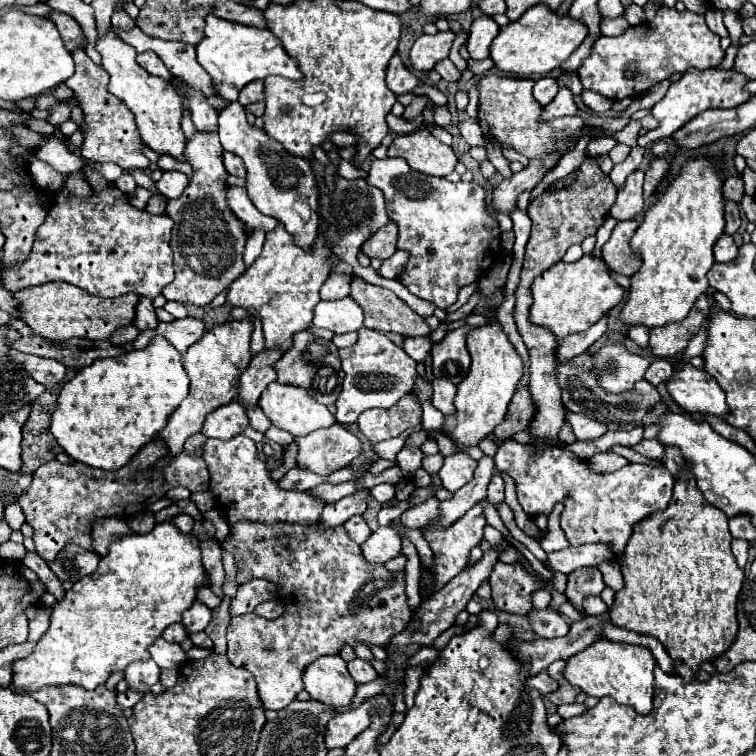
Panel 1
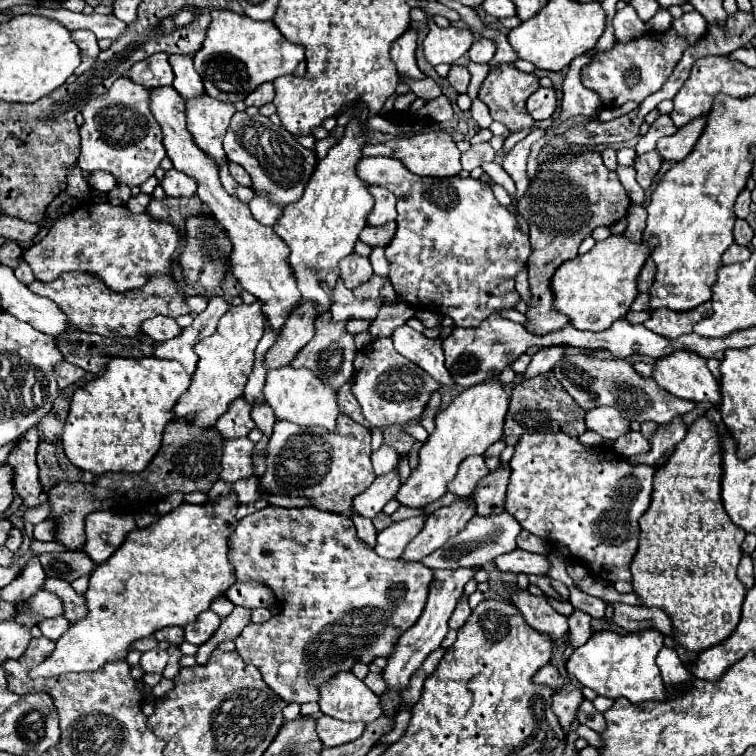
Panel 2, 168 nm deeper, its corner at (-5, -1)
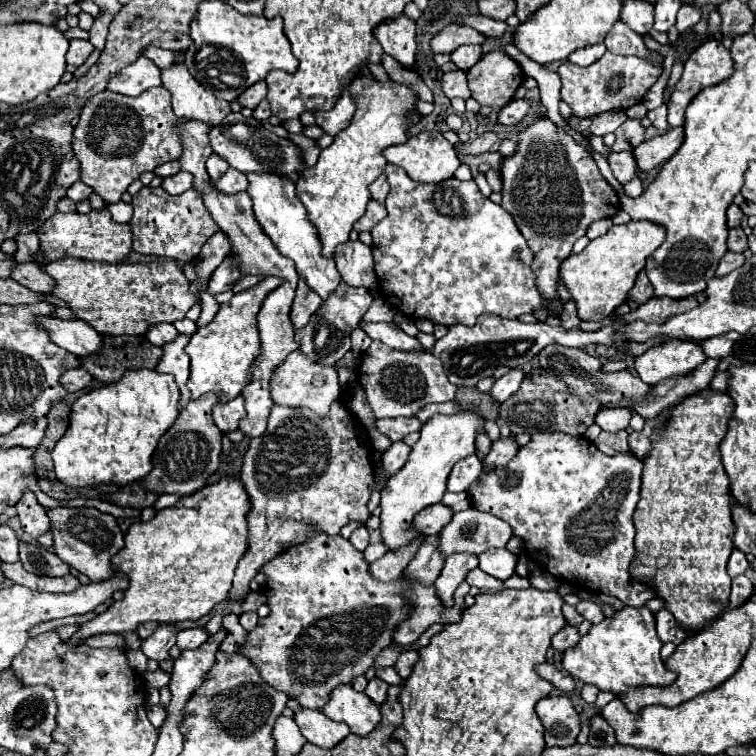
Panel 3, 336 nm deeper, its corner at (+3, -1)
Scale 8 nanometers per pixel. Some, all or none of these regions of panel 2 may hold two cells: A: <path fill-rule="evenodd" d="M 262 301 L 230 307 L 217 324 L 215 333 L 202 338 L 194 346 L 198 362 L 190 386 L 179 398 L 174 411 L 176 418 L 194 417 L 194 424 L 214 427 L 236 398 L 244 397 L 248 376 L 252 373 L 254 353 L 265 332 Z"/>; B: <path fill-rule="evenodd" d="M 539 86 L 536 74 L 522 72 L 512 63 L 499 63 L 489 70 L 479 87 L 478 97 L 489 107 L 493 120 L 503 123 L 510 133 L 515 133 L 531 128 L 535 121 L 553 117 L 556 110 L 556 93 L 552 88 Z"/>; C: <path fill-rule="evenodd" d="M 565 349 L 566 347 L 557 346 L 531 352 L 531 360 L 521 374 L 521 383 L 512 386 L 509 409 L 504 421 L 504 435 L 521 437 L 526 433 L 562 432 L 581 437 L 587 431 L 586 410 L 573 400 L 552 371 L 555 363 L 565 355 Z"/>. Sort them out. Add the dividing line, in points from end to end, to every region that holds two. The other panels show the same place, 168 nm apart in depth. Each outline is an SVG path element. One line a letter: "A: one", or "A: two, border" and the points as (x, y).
A: one
B: two, border (539, 87), (525, 103), (526, 112), (536, 120)
C: two, border (551, 371), (543, 372), (521, 382)

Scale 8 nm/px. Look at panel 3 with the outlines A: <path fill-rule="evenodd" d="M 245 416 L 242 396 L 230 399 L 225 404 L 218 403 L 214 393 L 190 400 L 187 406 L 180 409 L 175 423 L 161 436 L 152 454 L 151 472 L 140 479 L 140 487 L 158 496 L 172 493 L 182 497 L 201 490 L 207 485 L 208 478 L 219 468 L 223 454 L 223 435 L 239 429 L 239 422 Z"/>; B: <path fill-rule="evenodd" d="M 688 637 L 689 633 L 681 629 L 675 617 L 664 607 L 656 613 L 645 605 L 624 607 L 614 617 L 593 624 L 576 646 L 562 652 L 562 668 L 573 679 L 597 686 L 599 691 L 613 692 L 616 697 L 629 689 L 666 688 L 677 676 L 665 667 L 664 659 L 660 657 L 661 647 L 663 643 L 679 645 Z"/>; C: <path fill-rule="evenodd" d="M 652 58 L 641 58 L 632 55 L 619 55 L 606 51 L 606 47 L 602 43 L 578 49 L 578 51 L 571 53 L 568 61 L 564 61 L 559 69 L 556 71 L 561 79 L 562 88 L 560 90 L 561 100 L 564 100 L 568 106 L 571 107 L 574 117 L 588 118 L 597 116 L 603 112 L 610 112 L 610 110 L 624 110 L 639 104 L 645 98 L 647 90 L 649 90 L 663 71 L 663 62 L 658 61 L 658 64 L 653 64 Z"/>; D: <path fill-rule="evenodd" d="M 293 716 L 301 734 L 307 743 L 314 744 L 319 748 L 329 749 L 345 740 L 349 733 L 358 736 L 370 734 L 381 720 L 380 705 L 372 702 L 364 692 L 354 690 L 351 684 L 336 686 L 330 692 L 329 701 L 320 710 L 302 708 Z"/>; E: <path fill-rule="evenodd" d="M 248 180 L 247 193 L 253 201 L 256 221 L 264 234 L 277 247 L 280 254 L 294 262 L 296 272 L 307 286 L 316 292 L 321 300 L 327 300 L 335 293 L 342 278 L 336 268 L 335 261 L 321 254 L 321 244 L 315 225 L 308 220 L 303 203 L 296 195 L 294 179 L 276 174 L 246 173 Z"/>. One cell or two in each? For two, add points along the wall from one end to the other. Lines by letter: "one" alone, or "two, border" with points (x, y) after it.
A: two, border (218, 403), (211, 409), (211, 417), (215, 425), (224, 434)
B: two, border (654, 613), (655, 630), (662, 643)
C: two, border (605, 50), (600, 58), (585, 66), (567, 61)
D: two, border (319, 711), (322, 711), (330, 719), (342, 722), (351, 732)
E: one

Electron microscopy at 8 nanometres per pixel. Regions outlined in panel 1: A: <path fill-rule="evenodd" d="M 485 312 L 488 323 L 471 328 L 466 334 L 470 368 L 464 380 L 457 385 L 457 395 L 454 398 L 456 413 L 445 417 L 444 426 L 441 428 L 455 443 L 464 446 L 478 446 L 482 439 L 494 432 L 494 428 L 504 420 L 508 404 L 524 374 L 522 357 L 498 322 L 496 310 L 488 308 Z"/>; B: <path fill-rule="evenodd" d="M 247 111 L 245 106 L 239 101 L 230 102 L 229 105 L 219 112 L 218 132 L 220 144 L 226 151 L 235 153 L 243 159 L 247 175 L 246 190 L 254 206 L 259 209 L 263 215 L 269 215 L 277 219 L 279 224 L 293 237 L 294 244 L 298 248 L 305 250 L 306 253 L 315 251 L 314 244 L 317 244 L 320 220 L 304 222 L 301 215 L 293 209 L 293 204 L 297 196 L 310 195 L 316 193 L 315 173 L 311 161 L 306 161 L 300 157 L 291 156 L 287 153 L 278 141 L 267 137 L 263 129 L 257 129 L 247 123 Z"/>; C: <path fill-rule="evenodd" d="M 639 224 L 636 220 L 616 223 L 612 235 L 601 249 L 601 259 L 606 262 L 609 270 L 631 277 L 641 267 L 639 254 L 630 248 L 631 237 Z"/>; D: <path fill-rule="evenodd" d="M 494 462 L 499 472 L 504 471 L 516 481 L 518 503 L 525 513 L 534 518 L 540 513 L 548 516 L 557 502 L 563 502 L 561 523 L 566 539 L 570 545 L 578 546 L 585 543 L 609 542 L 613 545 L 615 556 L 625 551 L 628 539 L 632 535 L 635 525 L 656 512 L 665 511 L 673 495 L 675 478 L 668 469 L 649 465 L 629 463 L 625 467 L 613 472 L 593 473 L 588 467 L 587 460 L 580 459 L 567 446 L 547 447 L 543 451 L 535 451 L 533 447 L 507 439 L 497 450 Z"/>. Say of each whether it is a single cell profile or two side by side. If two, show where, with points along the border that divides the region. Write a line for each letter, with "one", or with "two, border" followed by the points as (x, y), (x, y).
A: one
B: one
C: one
D: one

